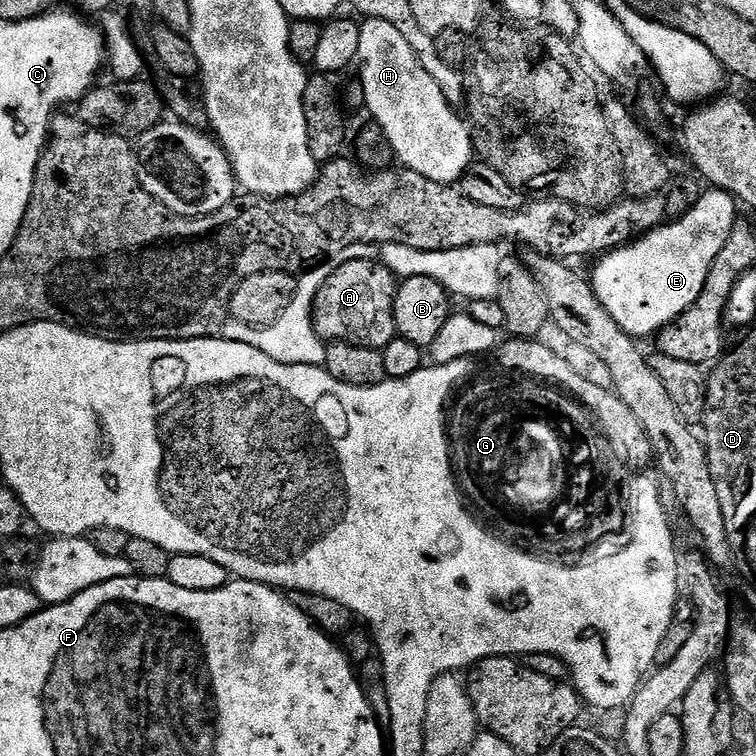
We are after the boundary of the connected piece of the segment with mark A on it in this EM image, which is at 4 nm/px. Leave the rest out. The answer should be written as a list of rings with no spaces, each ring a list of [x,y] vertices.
[[[347,262],[326,280],[314,298],[314,330],[325,342],[341,340],[354,346],[382,350],[398,336],[394,322],[394,298],[397,287],[398,278],[382,262]]]

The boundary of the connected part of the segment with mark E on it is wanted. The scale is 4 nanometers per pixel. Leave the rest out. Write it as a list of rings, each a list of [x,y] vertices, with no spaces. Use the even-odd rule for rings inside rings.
[[[721,188],[707,191],[697,195],[696,205],[680,220],[663,224],[631,244],[605,252],[595,261],[596,269],[590,275],[594,294],[627,336],[655,337],[702,294],[714,258],[726,246],[726,238],[730,238],[738,219],[735,196]]]

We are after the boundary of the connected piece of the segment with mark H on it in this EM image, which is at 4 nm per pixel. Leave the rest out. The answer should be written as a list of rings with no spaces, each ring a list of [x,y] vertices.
[[[365,19],[360,24],[360,33],[358,81],[365,88],[364,108],[373,116],[372,120],[383,133],[387,147],[395,159],[396,156],[400,159],[399,163],[403,167],[422,174],[422,178],[430,178],[430,182],[455,185],[474,163],[474,141],[465,117],[456,113],[459,111],[446,98],[446,94],[442,94],[438,82],[434,82],[434,78],[426,74],[422,62],[418,62],[410,42],[406,42],[406,38],[402,38],[402,34],[398,34],[397,28],[390,26],[390,22]]]

